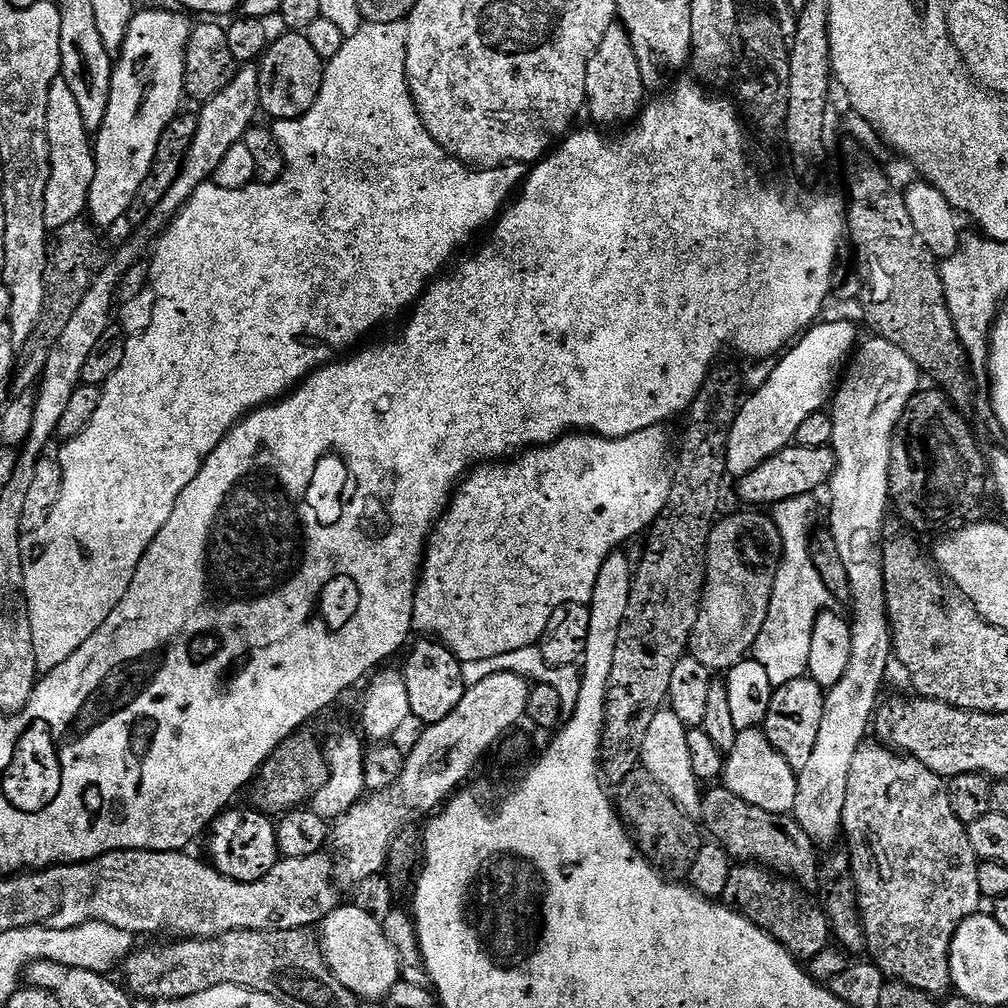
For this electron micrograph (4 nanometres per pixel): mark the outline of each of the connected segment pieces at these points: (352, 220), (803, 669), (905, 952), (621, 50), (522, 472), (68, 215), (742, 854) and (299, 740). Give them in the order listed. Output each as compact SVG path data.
M378 22L375 26L361 26L345 39L342 50L327 61L322 90L314 106L296 120L279 121L278 139L286 161L284 175L273 184L253 182L244 188L223 188L217 182L198 186L192 199L185 202L172 223L159 233L156 253L150 259L150 286L156 291L154 322L150 322L140 335L129 339L126 358L122 358L122 366L118 366L116 373L102 386L101 402L90 424L67 441L63 445L65 448L58 453L64 470L62 494L52 513L24 537L26 594L34 630L34 654L41 670L66 662L66 658L70 658L70 654L74 654L74 650L78 650L78 646L82 646L82 642L86 642L86 638L110 618L110 610L114 610L114 606L122 602L122 594L130 590L138 562L142 562L150 542L154 542L158 530L166 526L166 518L174 514L174 502L178 502L182 490L194 482L208 455L220 445L222 438L226 438L229 430L249 412L281 399L316 369L355 349L361 343L359 340L370 335L372 328L378 327L387 316L407 313L424 295L425 288L453 263L452 255L463 244L470 243L484 227L485 231L523 185L526 179L523 163L469 166L430 134L408 85L407 50L407 23Z
M812 496L790 498L783 500L778 510L771 513L772 521L780 527L782 559L780 569L776 572L770 610L762 626L762 634L758 634L756 639L754 660L762 669L763 679L767 683L769 680L773 689L786 686L786 682L792 682L807 673L814 626L820 613L829 607L828 587L812 561L808 536L808 515L812 512L812 502Z
M865 742L861 744L858 754L854 754L854 766L850 766L850 786L846 790L846 806L844 807L843 835L848 836L847 847L852 857L852 876L856 882L856 893L860 902L860 917L864 922L864 929L868 935L867 951L873 952L875 963L880 965L885 977L902 980L923 992L941 994L947 988L953 987L952 970L949 954L952 950L952 939L960 924L966 918L977 915L981 911L980 900L982 893L978 886L978 870L981 861L968 837L966 825L956 817L952 808L952 793L945 777L939 776L934 770L927 768L922 761L909 754L901 754L883 742Z
M614 22L610 30L598 42L598 50L586 66L586 112L596 120L628 120L640 115L645 103L646 85L642 78L642 66L636 53L636 43L623 23Z
M655 424L644 430L638 430L629 436L603 436L588 430L576 430L565 434L550 444L542 444L527 449L507 462L484 462L473 467L455 489L450 503L428 537L428 547L420 573L420 583L416 586L416 601L412 623L421 633L431 634L447 644L460 661L472 661L498 654L508 654L532 645L539 645L544 637L546 626L554 610L563 604L591 601L592 592L598 582L602 566L609 556L617 551L616 544L624 544L631 536L643 533L663 512L672 493L674 464L668 461L668 451L672 444L668 441L667 427Z
M58 78L50 86L50 106L46 122L52 147L52 173L46 186L44 213L46 226L49 230L55 230L66 226L66 222L74 222L85 215L96 169L93 137L83 121L82 110L78 108L78 101L74 98L74 90L63 78Z
M712 786L702 796L703 823L712 827L717 841L740 862L763 864L793 880L801 886L819 885L821 857L816 857L818 845L796 821L795 815L771 813L756 806L725 786Z
M300 730L280 743L272 757L260 769L251 789L251 803L265 813L283 814L290 808L303 805L321 788L328 776L328 758L321 741L316 741L308 730Z

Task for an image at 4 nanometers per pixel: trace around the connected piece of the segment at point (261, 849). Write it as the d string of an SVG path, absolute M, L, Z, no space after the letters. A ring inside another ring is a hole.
M232 806L221 812L210 825L210 835L207 837L208 848L212 851L210 860L216 871L223 876L229 876L238 882L254 882L265 876L276 865L277 860L281 859L276 824L271 815L255 807L236 807Z

